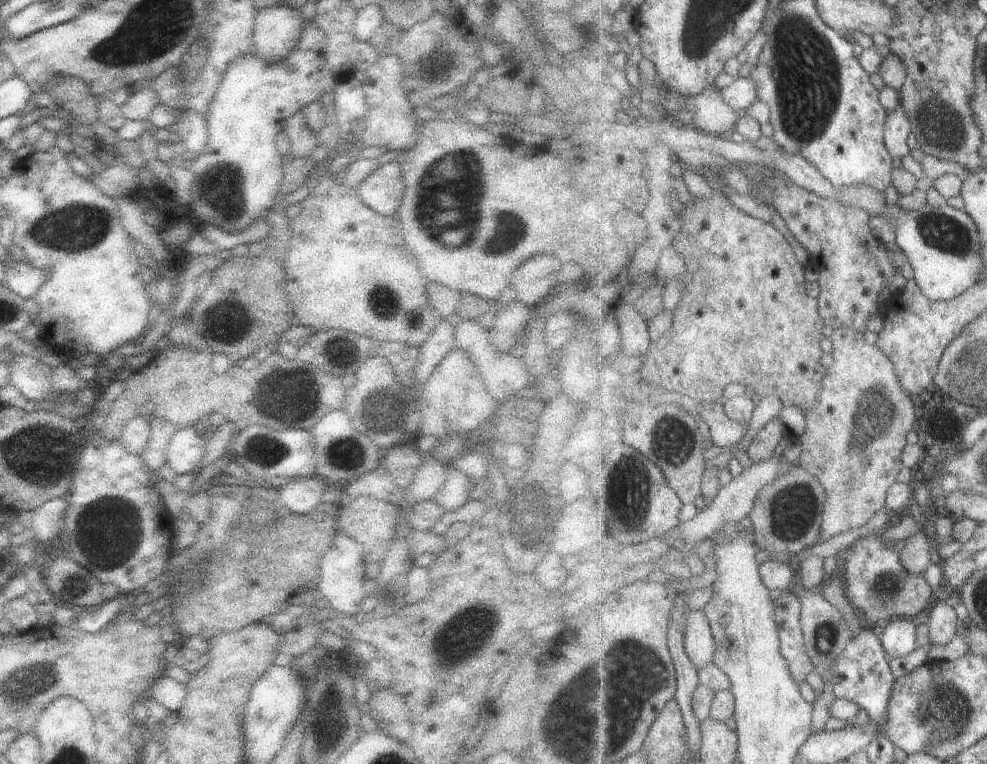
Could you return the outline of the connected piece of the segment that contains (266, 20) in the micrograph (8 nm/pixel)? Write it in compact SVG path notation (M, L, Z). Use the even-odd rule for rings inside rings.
M276 7L258 11L253 35L255 52L270 64L278 65L294 53L303 31L300 9Z

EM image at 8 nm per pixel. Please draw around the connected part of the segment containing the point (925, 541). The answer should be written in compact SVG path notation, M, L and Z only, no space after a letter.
M923 532L907 540L905 549L901 552L902 561L910 574L925 575L926 570L937 561L936 544Z

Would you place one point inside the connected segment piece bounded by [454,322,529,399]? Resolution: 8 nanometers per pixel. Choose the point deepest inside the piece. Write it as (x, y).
(504, 375)

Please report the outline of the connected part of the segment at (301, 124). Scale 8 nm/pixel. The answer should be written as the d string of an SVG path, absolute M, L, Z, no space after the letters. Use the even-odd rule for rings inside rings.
M302 108L288 122L285 128L290 142L290 155L296 159L312 157L314 151L320 146L319 138L307 124L305 108Z

